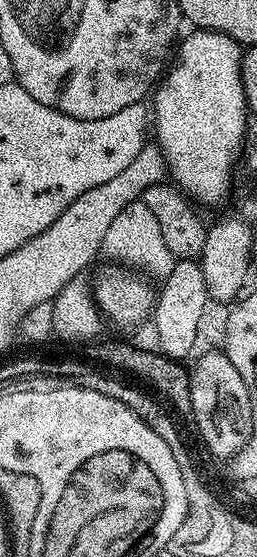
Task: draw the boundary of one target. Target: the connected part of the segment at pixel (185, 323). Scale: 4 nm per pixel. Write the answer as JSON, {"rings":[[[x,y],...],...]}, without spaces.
{"rings":[[[179,260],[161,281],[162,288],[156,294],[152,313],[152,325],[156,332],[157,349],[174,360],[187,359],[198,340],[198,330],[210,299],[204,283],[203,270],[195,260]]]}

